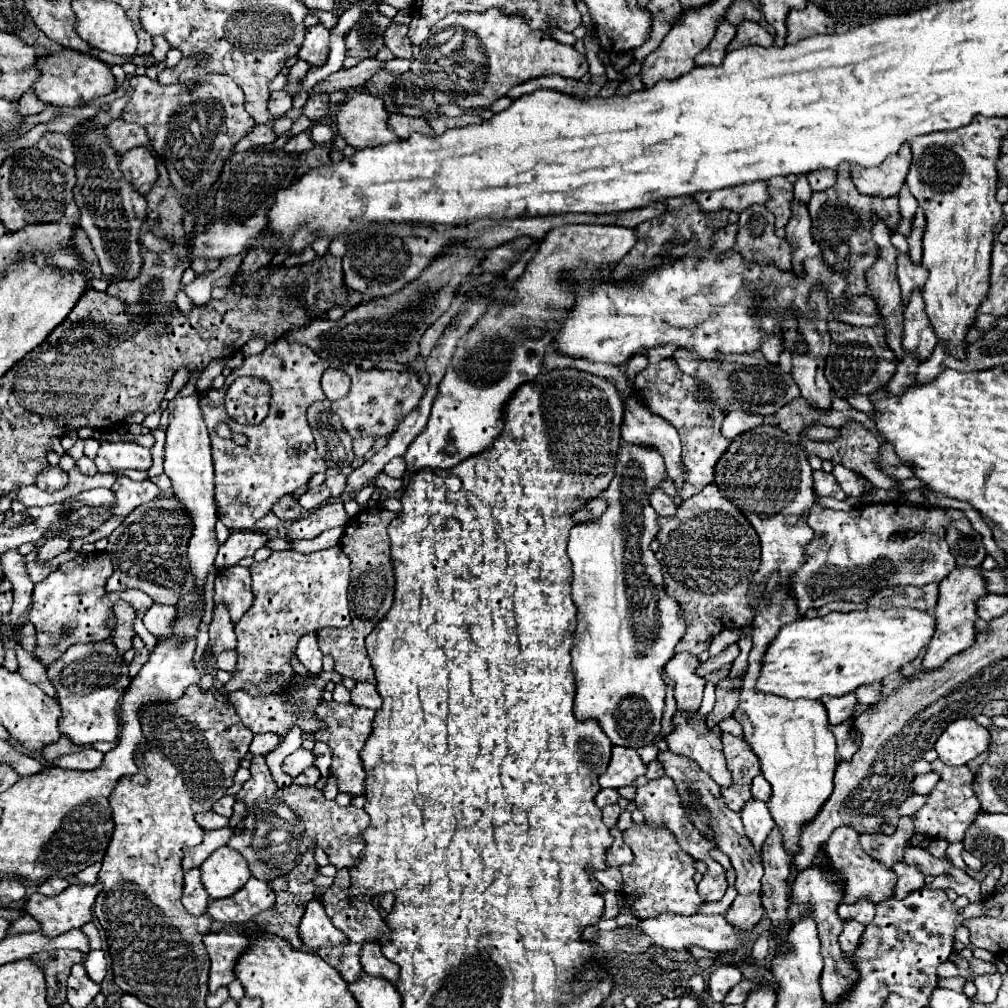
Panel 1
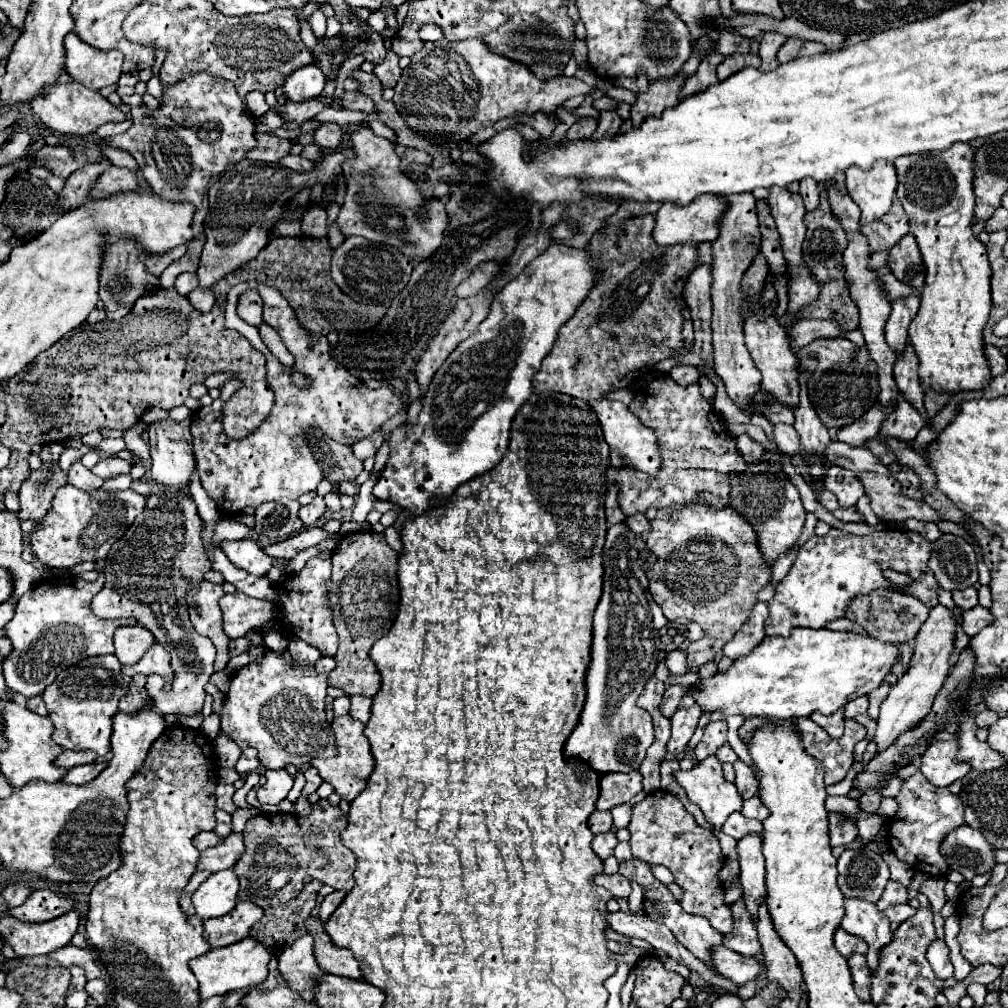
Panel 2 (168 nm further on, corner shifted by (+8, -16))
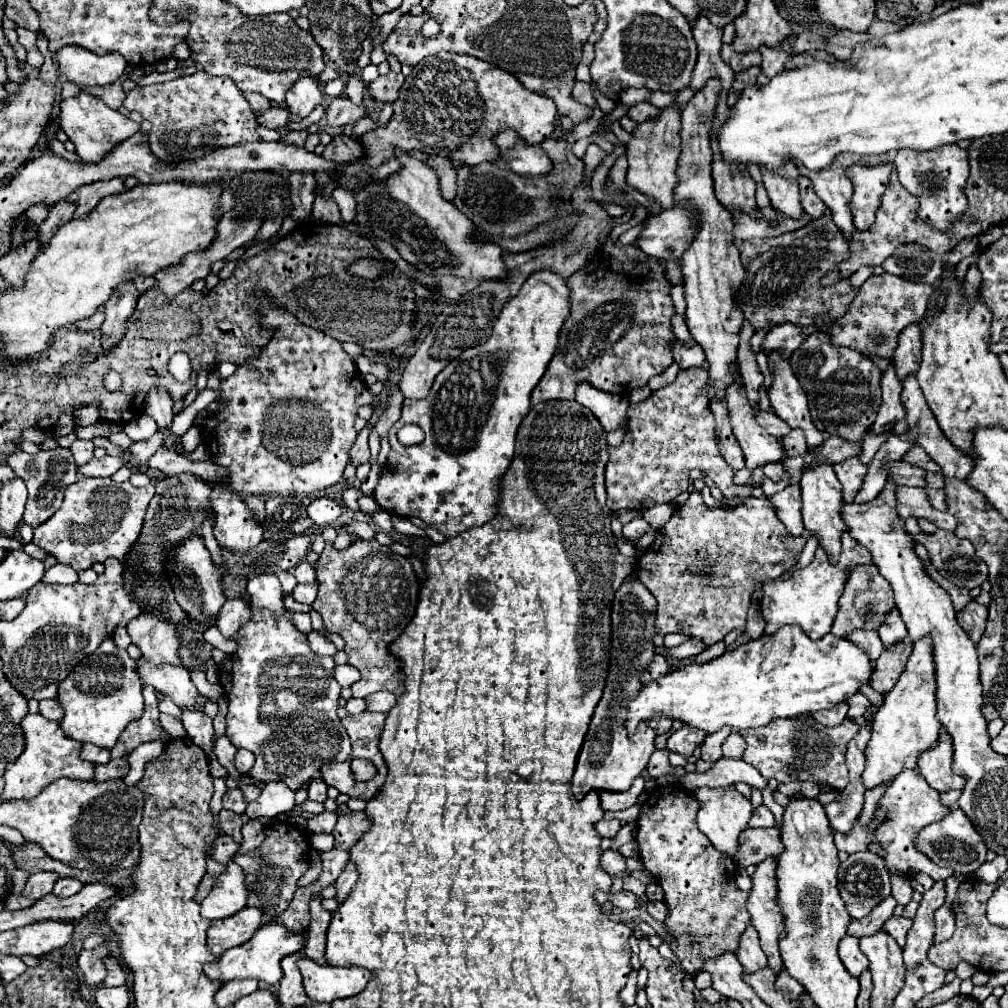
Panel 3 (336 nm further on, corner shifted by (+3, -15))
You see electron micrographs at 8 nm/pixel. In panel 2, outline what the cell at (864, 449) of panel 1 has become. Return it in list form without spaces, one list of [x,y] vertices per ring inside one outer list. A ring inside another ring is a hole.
[[[863,472],[859,474],[859,480],[865,486],[865,494],[871,498],[873,512],[883,522],[905,522],[909,518],[915,518],[921,522],[937,524],[943,520],[929,504],[915,502],[909,496],[905,496],[895,478]]]

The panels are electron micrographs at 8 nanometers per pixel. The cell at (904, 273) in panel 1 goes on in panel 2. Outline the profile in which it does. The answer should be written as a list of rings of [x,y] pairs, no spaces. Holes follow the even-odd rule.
[[[909,296],[909,298],[895,300],[891,308],[893,310],[891,310],[891,316],[885,326],[885,338],[887,338],[887,344],[891,344],[891,348],[897,354],[901,354],[905,350],[905,346],[909,344],[907,328],[919,310],[919,298]]]

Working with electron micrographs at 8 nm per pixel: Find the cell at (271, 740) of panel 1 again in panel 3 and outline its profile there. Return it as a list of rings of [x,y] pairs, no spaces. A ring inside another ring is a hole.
[[[238,749],[236,757],[234,757],[234,765],[236,765],[236,769],[238,769],[242,775],[246,775],[246,773],[252,769],[252,765],[254,765],[254,755],[252,755],[252,751],[248,751],[248,749]]]

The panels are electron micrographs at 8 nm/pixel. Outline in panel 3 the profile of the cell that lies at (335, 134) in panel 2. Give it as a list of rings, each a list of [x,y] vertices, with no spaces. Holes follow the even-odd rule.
[[[334,135],[332,143],[326,145],[322,157],[328,159],[328,161],[334,161],[334,163],[346,163],[346,161],[356,161],[364,155],[362,151],[362,145],[358,141],[354,141],[352,137],[348,135]]]

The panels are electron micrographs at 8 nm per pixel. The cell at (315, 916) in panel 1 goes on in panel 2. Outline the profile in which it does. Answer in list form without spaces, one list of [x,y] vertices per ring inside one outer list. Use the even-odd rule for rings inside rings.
[[[309,934],[295,940],[295,944],[279,956],[279,970],[291,990],[299,992],[305,1002],[313,1002],[313,976],[319,976],[323,970],[315,962],[313,938]]]

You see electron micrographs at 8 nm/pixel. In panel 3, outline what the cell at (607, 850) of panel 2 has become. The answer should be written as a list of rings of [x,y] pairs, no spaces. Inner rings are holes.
[[[606,849],[606,851],[602,851],[602,861],[600,861],[600,865],[604,867],[606,873],[622,877],[624,871],[626,871],[626,857],[624,857],[620,851]]]

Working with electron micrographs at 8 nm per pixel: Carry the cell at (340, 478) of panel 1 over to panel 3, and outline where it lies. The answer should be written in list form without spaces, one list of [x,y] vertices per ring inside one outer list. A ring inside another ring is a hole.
[[[346,489],[344,493],[342,493],[342,503],[344,503],[344,507],[348,507],[348,509],[352,509],[352,511],[358,511],[358,503],[356,503],[356,499],[362,495],[362,491],[360,489]]]

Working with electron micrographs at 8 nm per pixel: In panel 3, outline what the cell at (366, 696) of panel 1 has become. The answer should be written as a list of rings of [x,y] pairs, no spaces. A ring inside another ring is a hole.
[[[380,691],[380,693],[372,693],[366,699],[366,711],[378,711],[378,713],[386,713],[394,707],[396,703],[396,695],[392,695],[390,691]]]

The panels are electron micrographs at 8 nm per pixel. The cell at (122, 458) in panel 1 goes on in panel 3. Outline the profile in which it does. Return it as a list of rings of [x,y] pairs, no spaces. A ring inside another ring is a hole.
[[[106,455],[104,459],[88,461],[84,467],[78,467],[78,471],[86,477],[112,477],[122,465],[124,465],[124,461],[120,457]]]

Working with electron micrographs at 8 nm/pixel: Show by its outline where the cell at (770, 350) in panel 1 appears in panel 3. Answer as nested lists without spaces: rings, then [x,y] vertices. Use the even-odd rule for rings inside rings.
[[[770,351],[768,353],[768,363],[770,363],[770,375],[772,375],[772,385],[768,387],[768,397],[772,403],[772,411],[784,419],[790,427],[802,427],[806,433],[806,443],[808,447],[818,447],[824,443],[824,435],[816,431],[810,411],[808,411],[808,397],[804,389],[800,387],[790,361],[782,357],[780,351]]]

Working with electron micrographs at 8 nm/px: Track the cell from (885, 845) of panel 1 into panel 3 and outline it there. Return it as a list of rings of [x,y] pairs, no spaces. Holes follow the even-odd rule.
[[[870,851],[852,853],[840,863],[838,887],[850,917],[866,917],[876,903],[890,895],[890,877],[884,859]]]

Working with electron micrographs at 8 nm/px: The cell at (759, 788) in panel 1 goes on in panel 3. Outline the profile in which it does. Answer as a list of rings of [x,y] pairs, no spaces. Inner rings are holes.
[[[760,805],[760,807],[754,809],[752,819],[750,819],[748,825],[750,825],[750,827],[774,827],[776,821],[774,821],[772,811],[770,811],[766,805]]]

